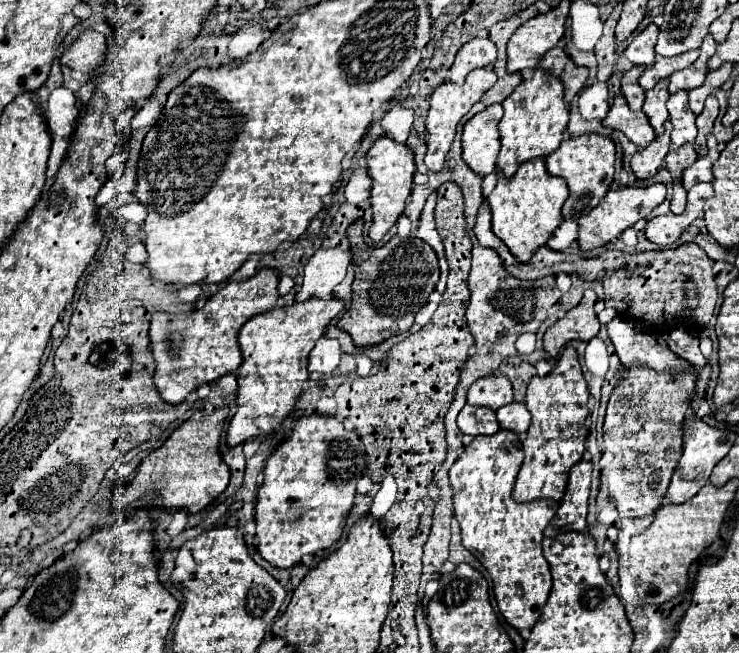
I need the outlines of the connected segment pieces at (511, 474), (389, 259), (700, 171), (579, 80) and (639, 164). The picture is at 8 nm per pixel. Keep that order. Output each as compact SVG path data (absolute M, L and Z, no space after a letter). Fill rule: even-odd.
M499 429L495 435L475 437L451 467L449 479L463 545L489 571L501 615L515 629L531 629L539 621L551 589L551 571L543 557L541 541L545 527L559 509L559 501L517 503L511 491L521 463L523 449L519 437Z
M399 235L391 237L385 245L381 247L369 247L363 243L363 237L349 241L349 249L353 253L353 265L355 265L355 281L353 281L353 293L351 293L351 307L345 311L345 315L337 321L337 327L341 331L347 331L355 343L355 347L371 347L377 345L393 335L405 333L413 325L415 313L427 303L429 293L435 289L437 279L439 279L439 265L437 265L437 255L435 251L423 243L421 239L403 239ZM361 249L369 251L367 259L361 257Z
M707 135L707 147L709 147L709 153L705 157L699 157L691 167L687 167L683 171L683 185L685 189L689 191L695 183L703 183L703 181L713 181L713 163L717 161L719 157L719 149L717 149L717 141L713 135Z
M567 63L567 69L561 73L561 83L565 87L565 103L569 103L585 87L585 81L587 81L587 69Z
M667 121L665 123L665 133L661 137L657 137L651 145L647 145L645 149L641 149L633 155L631 169L633 169L637 179L649 179L661 169L663 159L665 159L669 147L671 147L669 133L671 133L671 123Z

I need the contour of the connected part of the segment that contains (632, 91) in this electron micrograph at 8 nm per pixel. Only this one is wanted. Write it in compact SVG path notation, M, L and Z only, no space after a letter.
M635 65L631 71L627 71L625 75L623 75L623 79L621 79L621 93L623 93L623 97L627 99L627 103L629 103L629 107L633 109L633 111L641 111L641 105L643 105L643 101L645 101L645 91L639 87L639 83L637 83L637 79L639 79L639 75L645 71L645 67L643 65Z

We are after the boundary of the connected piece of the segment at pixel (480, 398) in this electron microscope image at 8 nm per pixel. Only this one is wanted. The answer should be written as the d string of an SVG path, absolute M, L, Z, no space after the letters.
M487 375L477 379L467 393L467 403L499 409L513 401L511 381L505 375Z

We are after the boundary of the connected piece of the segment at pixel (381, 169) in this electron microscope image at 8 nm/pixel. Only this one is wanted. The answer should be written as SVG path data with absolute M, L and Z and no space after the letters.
M387 137L377 139L371 149L365 155L367 159L367 173L373 181L371 187L371 207L373 207L373 225L369 229L369 237L373 243L379 243L385 233L395 225L399 215L405 209L407 197L413 189L413 175L415 175L415 161L413 161L413 151L407 145L399 145Z

